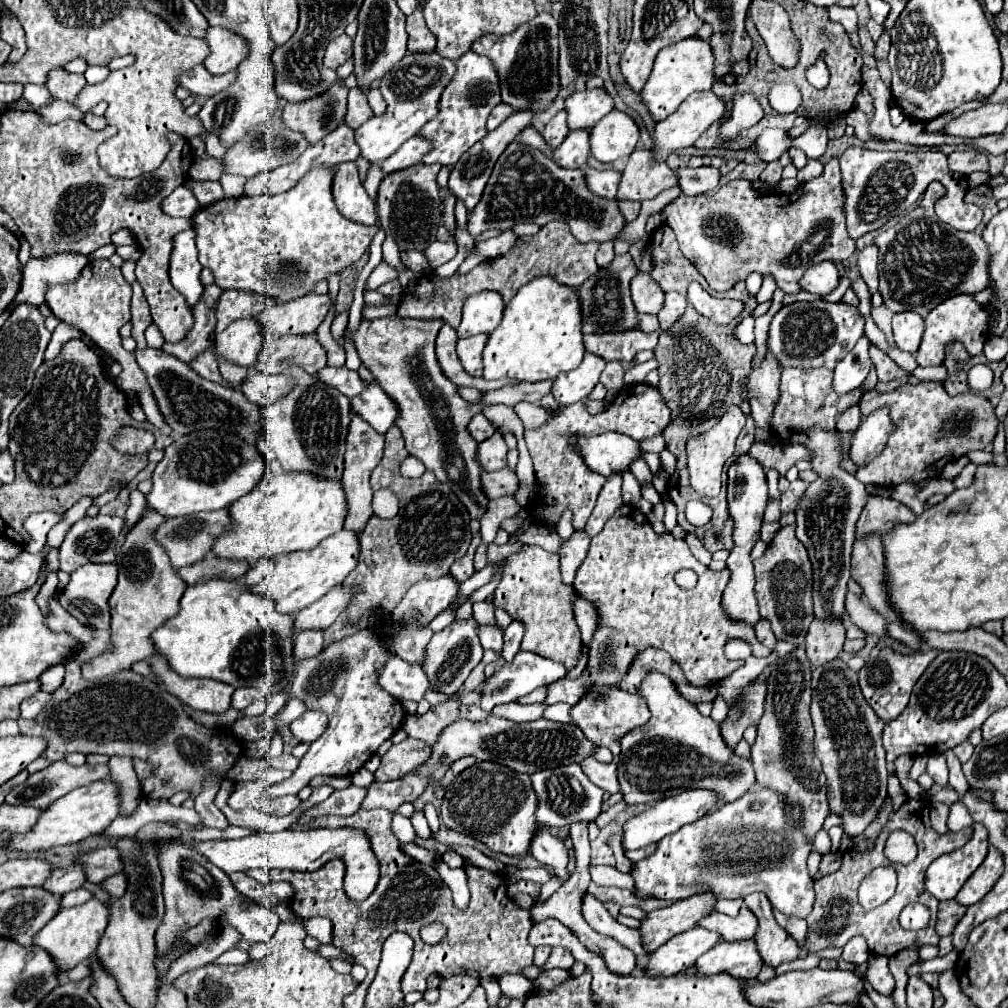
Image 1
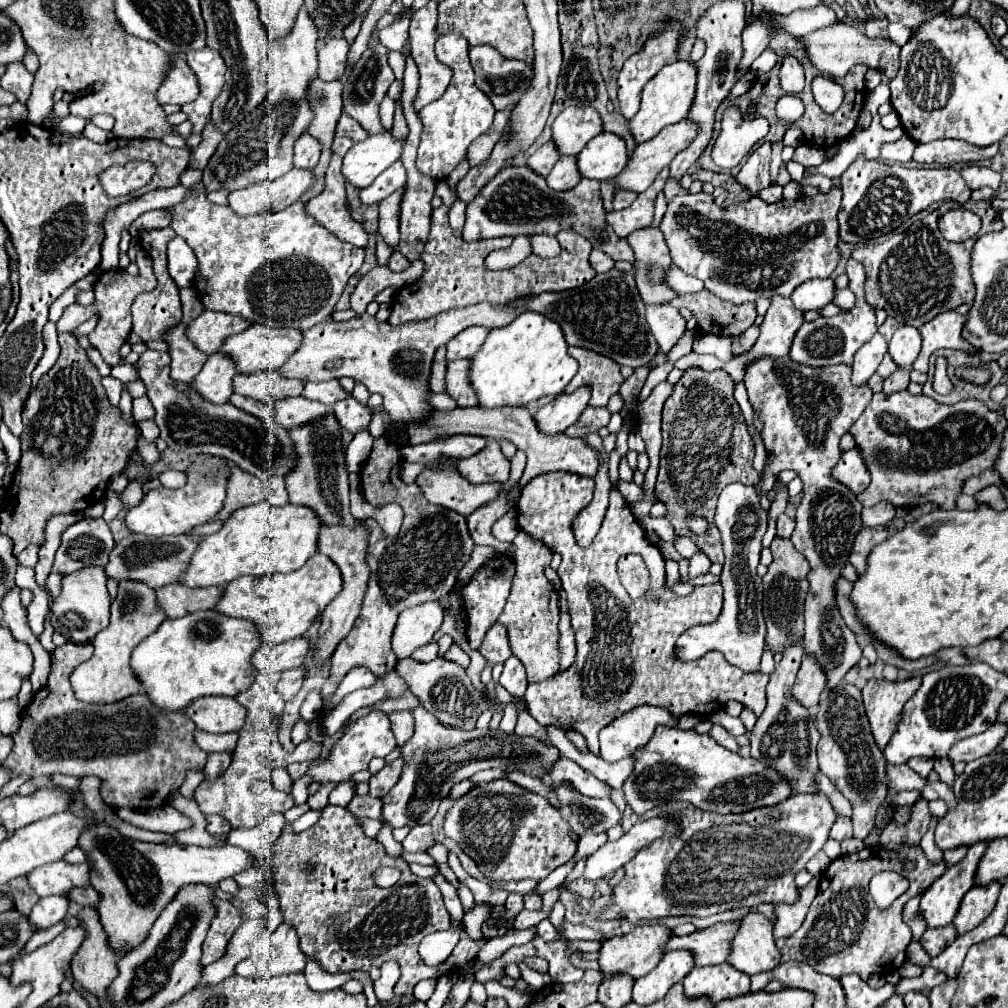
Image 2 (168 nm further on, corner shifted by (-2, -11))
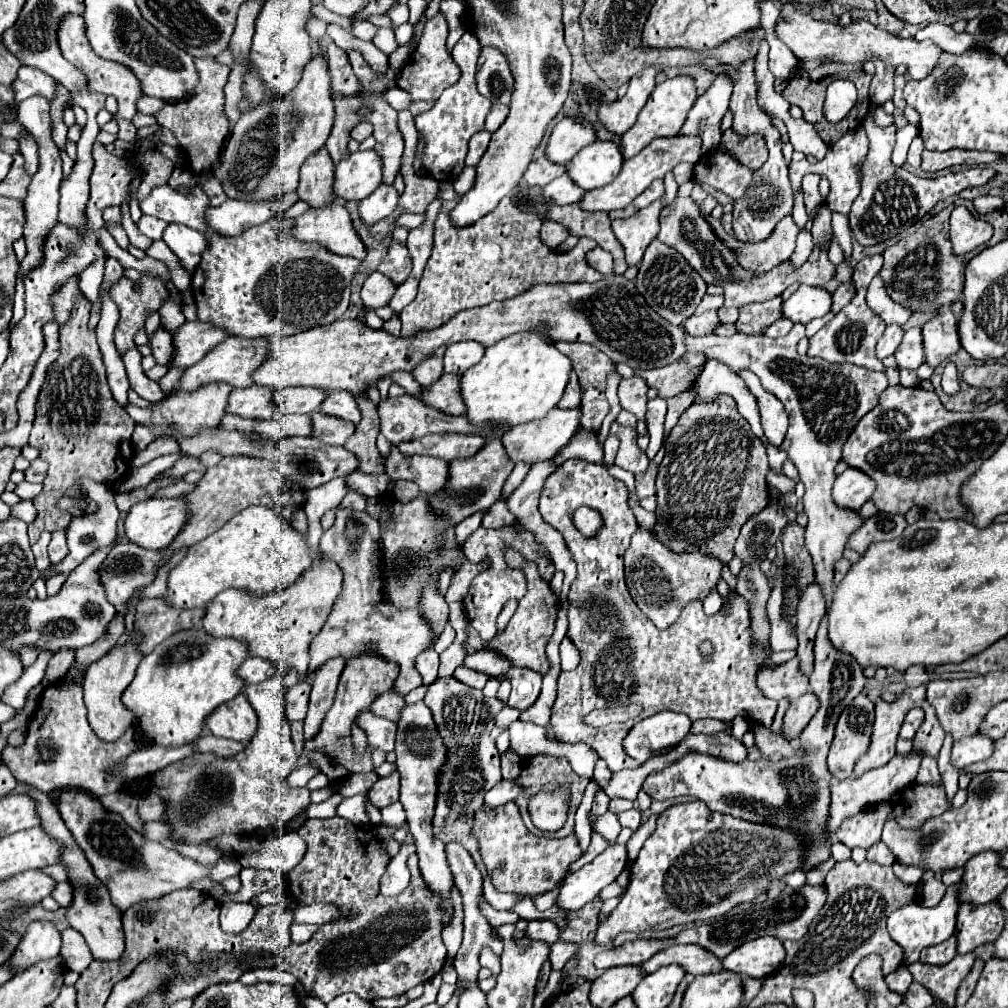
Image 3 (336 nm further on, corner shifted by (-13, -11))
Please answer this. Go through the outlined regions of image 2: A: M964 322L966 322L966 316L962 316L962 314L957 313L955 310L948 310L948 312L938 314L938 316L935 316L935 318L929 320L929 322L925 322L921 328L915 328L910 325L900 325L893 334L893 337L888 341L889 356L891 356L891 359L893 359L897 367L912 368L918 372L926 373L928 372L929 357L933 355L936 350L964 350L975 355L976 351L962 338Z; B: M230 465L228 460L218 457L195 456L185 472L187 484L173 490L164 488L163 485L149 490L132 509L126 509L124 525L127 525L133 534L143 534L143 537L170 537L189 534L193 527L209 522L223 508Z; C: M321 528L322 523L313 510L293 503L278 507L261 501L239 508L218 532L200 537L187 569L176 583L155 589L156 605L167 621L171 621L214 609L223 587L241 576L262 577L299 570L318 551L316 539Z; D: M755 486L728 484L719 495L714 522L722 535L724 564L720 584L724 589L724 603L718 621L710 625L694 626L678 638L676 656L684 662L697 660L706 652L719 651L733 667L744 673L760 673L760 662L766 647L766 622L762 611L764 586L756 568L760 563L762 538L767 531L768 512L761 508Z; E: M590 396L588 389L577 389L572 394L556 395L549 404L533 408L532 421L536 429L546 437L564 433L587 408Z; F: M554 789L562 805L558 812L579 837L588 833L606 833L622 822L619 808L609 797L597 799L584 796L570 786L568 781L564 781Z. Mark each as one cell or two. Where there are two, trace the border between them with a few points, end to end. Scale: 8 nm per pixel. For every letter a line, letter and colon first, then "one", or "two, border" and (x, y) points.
A: two, border (918, 328), (921, 346), (911, 367)
B: one
C: two, border (176, 583), (178, 582), (188, 588), (202, 588), (209, 585), (220, 585), (222, 587)
D: one
E: one
F: one

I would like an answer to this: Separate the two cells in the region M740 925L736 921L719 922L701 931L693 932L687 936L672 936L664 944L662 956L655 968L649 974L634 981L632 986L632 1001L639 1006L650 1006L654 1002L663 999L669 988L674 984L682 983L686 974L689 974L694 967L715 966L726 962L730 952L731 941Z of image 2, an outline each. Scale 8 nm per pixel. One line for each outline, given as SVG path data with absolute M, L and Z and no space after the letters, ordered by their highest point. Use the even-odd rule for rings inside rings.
M736 921L719 922L687 936L672 936L662 951L684 950L692 954L694 967L715 966L726 962L731 941L740 925Z
M675 950L664 953L649 974L634 981L632 1001L639 1006L652 1005L663 999L671 986L682 983L691 969L694 969L694 961L688 951Z

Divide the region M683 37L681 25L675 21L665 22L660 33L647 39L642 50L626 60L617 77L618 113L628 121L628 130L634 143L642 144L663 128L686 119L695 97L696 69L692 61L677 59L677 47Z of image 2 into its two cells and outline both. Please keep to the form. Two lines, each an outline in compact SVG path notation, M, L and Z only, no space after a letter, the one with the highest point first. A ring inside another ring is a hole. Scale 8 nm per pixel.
M675 21L665 22L665 27L660 33L654 33L647 39L642 50L632 54L628 60L626 60L622 70L617 77L617 96L618 96L618 113L626 118L627 121L633 118L637 111L639 111L641 103L641 91L645 87L645 84L654 78L668 63L673 63L677 59L677 47L680 39L683 37L683 31L681 25Z
M673 61L663 66L654 78L651 78L641 91L641 103L639 111L628 120L628 130L634 139L634 143L642 144L663 128L675 125L686 119L691 107L692 99L695 97L696 69L692 61Z

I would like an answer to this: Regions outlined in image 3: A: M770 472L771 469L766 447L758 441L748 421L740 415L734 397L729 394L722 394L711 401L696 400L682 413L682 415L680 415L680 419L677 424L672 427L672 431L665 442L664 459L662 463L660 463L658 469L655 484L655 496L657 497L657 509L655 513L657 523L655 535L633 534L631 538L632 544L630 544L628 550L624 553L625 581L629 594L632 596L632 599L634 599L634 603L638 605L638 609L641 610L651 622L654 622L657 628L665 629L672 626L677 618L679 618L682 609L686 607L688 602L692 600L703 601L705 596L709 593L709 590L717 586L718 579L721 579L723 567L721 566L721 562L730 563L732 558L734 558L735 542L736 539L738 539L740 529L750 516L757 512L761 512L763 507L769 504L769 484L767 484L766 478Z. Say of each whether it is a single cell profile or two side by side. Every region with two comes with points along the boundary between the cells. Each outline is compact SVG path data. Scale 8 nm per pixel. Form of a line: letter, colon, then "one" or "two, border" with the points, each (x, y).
A: two, border (654, 536), (674, 551), (697, 551), (710, 554), (721, 561)

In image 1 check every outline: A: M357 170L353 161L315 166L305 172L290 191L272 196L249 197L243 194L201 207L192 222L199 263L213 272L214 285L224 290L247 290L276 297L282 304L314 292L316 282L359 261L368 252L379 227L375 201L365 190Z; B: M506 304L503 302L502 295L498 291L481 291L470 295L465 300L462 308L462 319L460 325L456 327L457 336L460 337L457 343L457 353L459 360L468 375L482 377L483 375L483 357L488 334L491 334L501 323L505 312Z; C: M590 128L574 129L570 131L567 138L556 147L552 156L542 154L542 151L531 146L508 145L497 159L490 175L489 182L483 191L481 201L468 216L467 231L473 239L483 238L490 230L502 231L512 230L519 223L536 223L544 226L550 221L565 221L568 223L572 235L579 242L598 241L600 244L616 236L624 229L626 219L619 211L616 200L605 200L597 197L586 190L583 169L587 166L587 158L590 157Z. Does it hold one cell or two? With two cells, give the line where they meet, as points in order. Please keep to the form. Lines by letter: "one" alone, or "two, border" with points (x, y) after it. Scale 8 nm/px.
A: two, border (338, 164), (332, 178), (332, 199), (336, 208), (357, 222), (377, 224)
B: two, border (487, 334), (481, 332), (460, 338)
C: two, border (552, 156), (560, 166), (567, 168), (580, 167), (582, 169)

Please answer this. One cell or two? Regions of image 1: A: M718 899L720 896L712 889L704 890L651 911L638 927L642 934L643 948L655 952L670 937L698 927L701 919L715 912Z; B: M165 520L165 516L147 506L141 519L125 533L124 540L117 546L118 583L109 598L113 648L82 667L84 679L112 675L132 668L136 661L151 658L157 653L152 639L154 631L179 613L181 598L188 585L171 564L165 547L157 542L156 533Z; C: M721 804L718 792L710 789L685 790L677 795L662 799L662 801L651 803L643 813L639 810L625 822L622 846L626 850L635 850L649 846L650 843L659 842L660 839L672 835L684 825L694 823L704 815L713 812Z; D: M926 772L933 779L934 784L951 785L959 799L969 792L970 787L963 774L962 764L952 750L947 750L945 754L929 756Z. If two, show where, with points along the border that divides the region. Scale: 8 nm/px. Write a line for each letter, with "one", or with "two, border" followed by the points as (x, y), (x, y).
A: one
B: one
C: one
D: two, border (944, 754), (947, 769), (948, 783)

